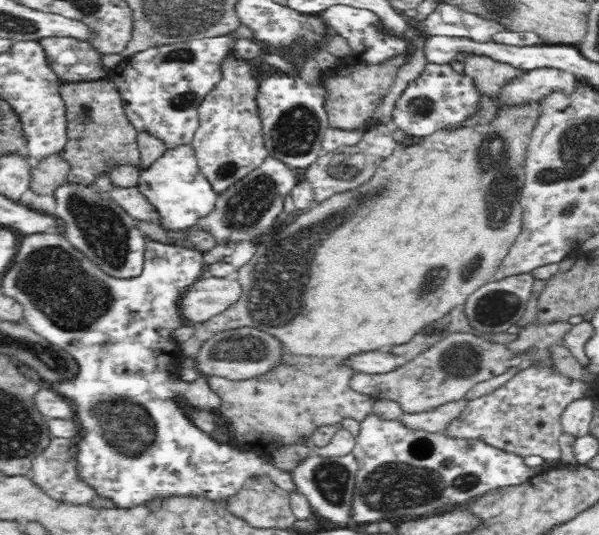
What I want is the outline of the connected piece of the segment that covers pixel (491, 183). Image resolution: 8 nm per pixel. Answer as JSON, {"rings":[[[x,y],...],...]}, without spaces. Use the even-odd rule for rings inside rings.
{"rings":[[[534,103],[521,108],[502,108],[500,117],[488,125],[460,127],[456,131],[436,131],[433,135],[420,139],[420,143],[414,143],[408,147],[399,144],[392,155],[380,163],[367,183],[318,202],[313,208],[299,212],[290,221],[276,222],[274,230],[260,238],[257,242],[260,245],[257,245],[258,250],[252,261],[241,267],[234,276],[241,283],[243,290],[239,301],[226,311],[216,314],[212,319],[194,325],[192,337],[180,344],[183,353],[189,357],[194,356],[202,344],[212,336],[226,330],[244,327],[262,329],[274,335],[282,343],[284,365],[280,365],[276,371],[268,375],[254,377],[248,381],[228,381],[228,379],[210,377],[214,381],[212,391],[216,391],[216,395],[220,395],[222,399],[222,405],[218,409],[220,413],[216,414],[224,415],[228,419],[230,427],[224,428],[230,435],[230,445],[233,448],[241,452],[258,451],[258,447],[268,447],[268,443],[274,443],[274,441],[278,445],[286,445],[286,443],[306,445],[319,427],[334,425],[340,427],[340,423],[345,419],[361,422],[373,413],[364,409],[366,401],[370,401],[370,398],[364,397],[364,401],[352,401],[356,397],[356,393],[348,383],[348,379],[352,377],[350,373],[352,369],[344,367],[342,361],[354,353],[392,351],[402,360],[411,361],[428,346],[440,341],[441,334],[446,330],[478,334],[469,325],[464,308],[454,307],[452,311],[440,311],[440,299],[436,299],[436,287],[440,287],[440,271],[446,269],[450,271],[450,277],[456,277],[464,273],[464,267],[472,267],[472,263],[480,259],[480,263],[476,263],[476,271],[480,271],[480,279],[476,279],[476,275],[472,275],[472,279],[460,279],[460,283],[464,283],[464,295],[468,295],[468,291],[475,292],[481,285],[493,279],[505,255],[508,255],[509,247],[516,243],[516,238],[522,230],[520,191],[525,183],[524,166],[528,144],[540,114],[540,107]],[[342,213],[346,215],[350,213],[348,221],[328,233],[328,227],[332,227],[332,219],[336,219],[336,215],[340,217]],[[352,273],[360,275],[358,285]],[[278,305],[284,307],[282,311],[286,311],[286,317],[270,317]],[[256,319],[270,319],[270,321],[274,319],[274,321],[272,325],[264,327]],[[360,323],[362,323],[362,331],[366,329],[374,333],[356,333],[360,331]]]}

